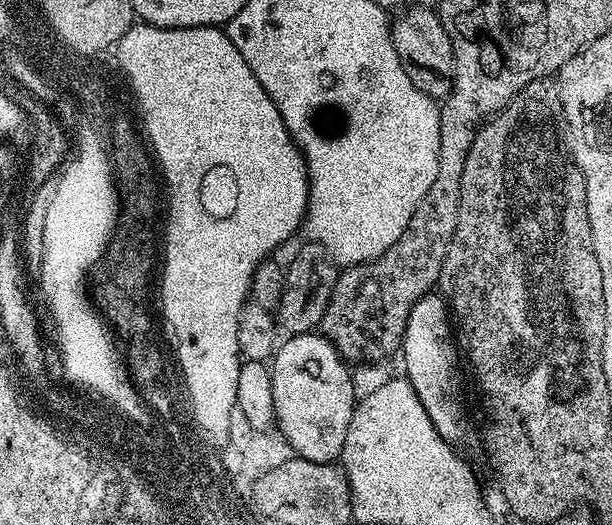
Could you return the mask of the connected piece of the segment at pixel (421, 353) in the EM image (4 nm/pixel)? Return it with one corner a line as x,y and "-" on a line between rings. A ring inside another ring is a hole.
438,294
421,296
408,314
400,357
406,363
405,379
409,380
412,390
416,390
416,398
420,398
428,418
432,418
432,426
436,426
446,440
458,442
466,432
466,420
458,397
458,352
454,349
454,336
456,340
445,299

